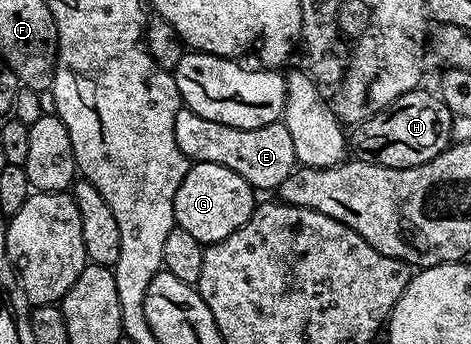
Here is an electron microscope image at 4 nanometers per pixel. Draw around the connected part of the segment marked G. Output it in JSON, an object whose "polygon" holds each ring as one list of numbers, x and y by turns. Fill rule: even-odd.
{"polygon":[[219,163,190,164,187,175,179,189,175,191,173,200,173,219,175,225,193,235,203,247,214,245,227,235,239,231,243,223,252,215,255,208,255,190,235,171,223,167]]}

